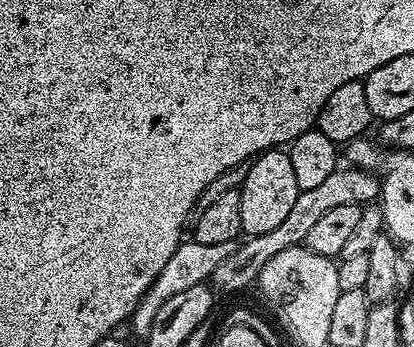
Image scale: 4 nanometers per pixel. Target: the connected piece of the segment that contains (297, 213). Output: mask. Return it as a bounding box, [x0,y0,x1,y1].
[212,166,380,292]

